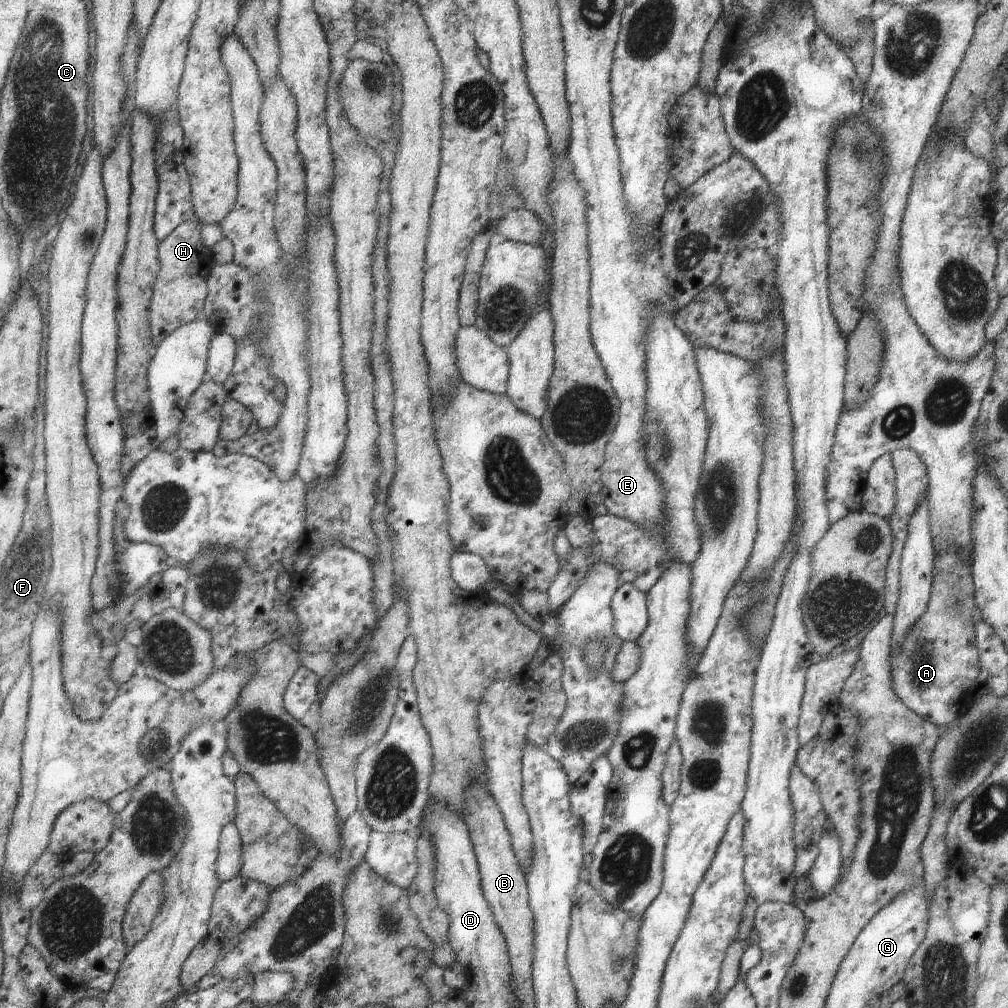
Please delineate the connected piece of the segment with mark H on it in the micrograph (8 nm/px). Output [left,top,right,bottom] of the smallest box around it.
[150,220,213,347]

